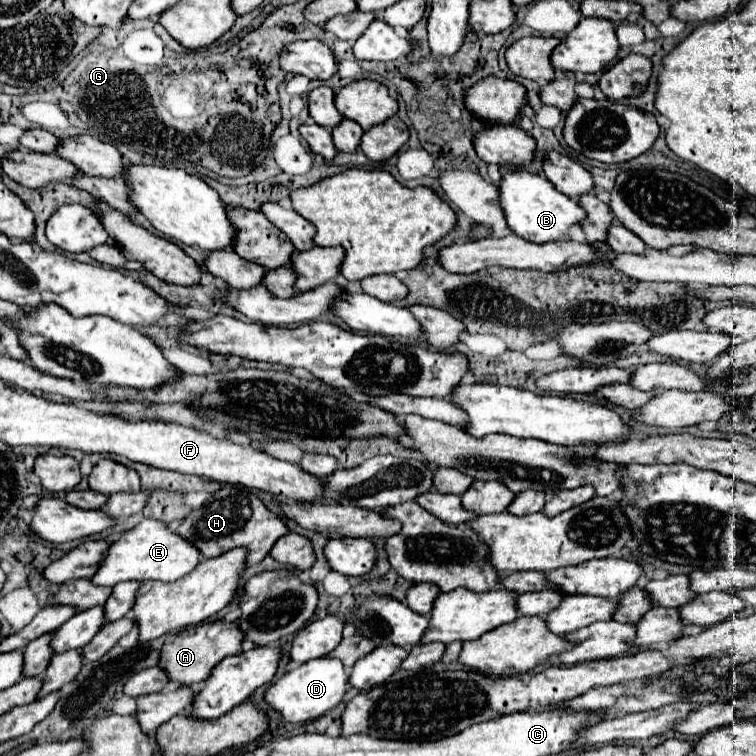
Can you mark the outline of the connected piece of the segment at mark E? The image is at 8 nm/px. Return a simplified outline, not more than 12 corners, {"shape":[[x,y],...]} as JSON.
{"shape":[[147,518],[109,546],[95,586],[175,582],[199,550]]}

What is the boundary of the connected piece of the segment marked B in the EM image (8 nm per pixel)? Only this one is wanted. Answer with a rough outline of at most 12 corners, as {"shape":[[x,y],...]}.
{"shape":[[539,174],[499,182],[509,228],[557,242],[585,210]]}

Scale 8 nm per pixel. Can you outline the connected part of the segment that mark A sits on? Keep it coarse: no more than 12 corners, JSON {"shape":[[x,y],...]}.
{"shape":[[235,622],[175,634],[159,656],[169,680],[203,682],[215,662],[241,652]]}

